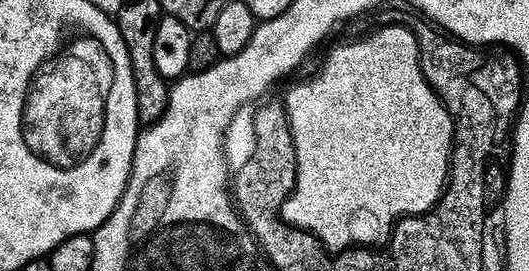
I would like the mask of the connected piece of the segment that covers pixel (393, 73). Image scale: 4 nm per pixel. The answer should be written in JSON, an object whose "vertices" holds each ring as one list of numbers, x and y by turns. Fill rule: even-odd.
{"vertices":[[395,25,392,29,383,29,372,41,359,41,356,45,343,45,331,53,327,66,320,77,299,85,288,97,285,104,289,110,291,133,295,137,295,150,297,151,297,164,299,165,299,178,296,180,295,191,288,201,284,203,283,221,302,229,304,232,314,234,324,246,335,251,351,251,356,247,379,247,382,243,390,242,391,234,396,225,404,217,422,217,424,213,432,212,443,200,447,182,451,176,451,155,455,143,455,118,427,81,423,70,423,56,419,50,419,41,410,28]]}

